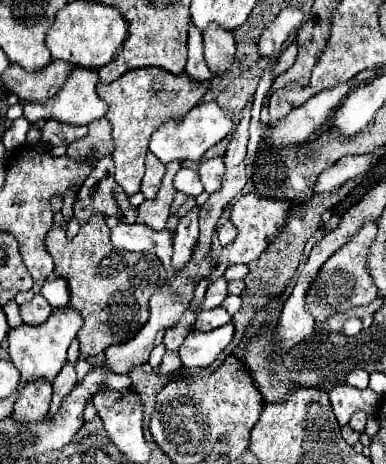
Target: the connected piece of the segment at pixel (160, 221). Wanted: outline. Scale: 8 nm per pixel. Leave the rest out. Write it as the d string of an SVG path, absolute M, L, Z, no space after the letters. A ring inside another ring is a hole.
M169 162L167 164L167 172L163 178L163 184L155 196L155 200L145 200L139 206L139 216L137 222L143 222L147 226L151 226L153 230L163 230L169 218L169 208L175 196L175 186L173 186L173 176L181 170L181 162Z

